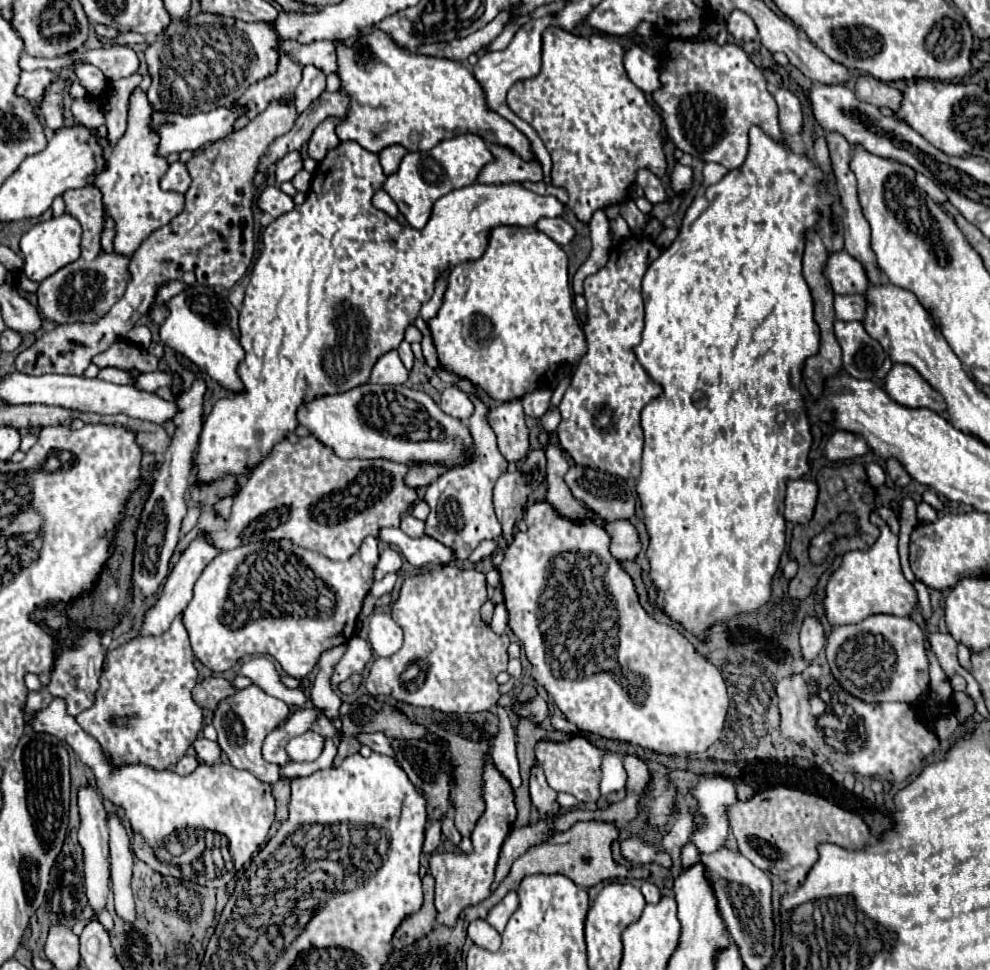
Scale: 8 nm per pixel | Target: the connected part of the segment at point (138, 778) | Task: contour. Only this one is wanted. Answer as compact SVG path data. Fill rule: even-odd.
M59 697L53 699L47 709L35 713L33 721L29 721L29 729L37 733L49 733L73 747L83 765L93 771L101 797L123 813L131 833L135 833L131 835L131 851L151 869L157 865L157 861L175 867L161 841L165 841L165 837L177 829L193 827L225 835L235 871L243 869L245 863L249 863L251 857L267 841L267 831L275 821L275 799L271 795L271 785L259 781L249 771L239 771L229 763L201 763L191 775L177 775L173 769L155 771L143 763L127 763L115 767L99 741L79 727L75 717L67 713L65 701ZM153 849L157 861L153 861Z

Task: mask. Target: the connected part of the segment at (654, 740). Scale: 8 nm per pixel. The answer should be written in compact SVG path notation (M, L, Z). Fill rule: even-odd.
M547 501L531 505L525 513L525 521L529 529L525 533L515 535L511 547L505 553L503 563L499 565L499 573L501 573L503 595L505 595L505 607L509 613L509 627L515 633L515 637L523 643L525 655L529 663L533 665L531 669L533 679L553 697L555 705L563 711L567 721L571 721L585 733L595 733L599 737L627 741L631 745L639 745L659 755L681 755L681 753L707 751L721 737L725 717L727 717L727 707L729 707L727 687L725 687L725 681L719 669L711 665L709 661L705 661L679 631L675 631L671 625L657 623L655 619L651 619L645 613L645 609L639 605L639 597L635 593L631 577L623 571L621 563L609 553L609 535L605 533L605 529L593 525L593 521L583 521L581 525L565 521L563 517L557 517L557 513L553 513L553 507Z

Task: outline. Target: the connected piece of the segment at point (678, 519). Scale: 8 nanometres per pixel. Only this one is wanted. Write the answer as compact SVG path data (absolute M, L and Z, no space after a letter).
M759 127L749 131L749 155L747 161L729 171L719 183L707 187L703 197L695 197L685 213L681 231L673 245L663 251L647 269L643 277L643 301L645 301L645 329L641 333L641 343L635 347L635 355L647 375L663 387L663 393L641 411L641 427L645 431L645 449L641 475L637 479L637 495L643 509L645 527L649 533L647 559L649 559L649 579L657 589L657 609L661 609L671 621L683 625L689 633L705 639L711 625L719 621L729 621L735 615L755 613L771 597L771 581L779 569L781 553L785 549L785 517L783 517L783 497L785 485L791 479L799 479L809 471L807 453L811 447L809 421L805 415L805 403L801 395L801 365L805 359L819 349L819 329L813 321L813 299L809 287L801 273L801 257L805 245L805 229L817 225L819 215L827 213L835 217L833 205L837 197L831 193L835 187L835 177L829 175L825 181L823 171L807 157L795 155L785 141L777 143L765 135Z

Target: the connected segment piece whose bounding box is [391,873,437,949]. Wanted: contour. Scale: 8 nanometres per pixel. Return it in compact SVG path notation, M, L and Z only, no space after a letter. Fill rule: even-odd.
M427 873L423 877L423 893L425 893L425 901L423 901L423 907L417 911L417 913L411 913L403 919L403 923L397 927L395 935L393 935L393 949L403 949L407 945L411 945L413 941L425 937L431 929L433 929L433 923L435 923L435 917L437 917L437 911L435 911L435 905L433 905L433 877Z

